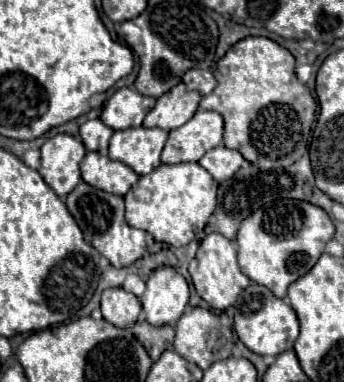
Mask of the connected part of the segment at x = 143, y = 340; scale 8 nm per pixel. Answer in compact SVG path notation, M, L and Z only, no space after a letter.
M137 321L137 323L133 325L133 335L135 335L135 339L139 339L139 343L147 349L149 357L151 357L153 361L157 361L163 351L167 351L167 349L173 347L175 331L173 331L173 327L169 327L169 325L153 327L153 325L149 325L147 321Z

